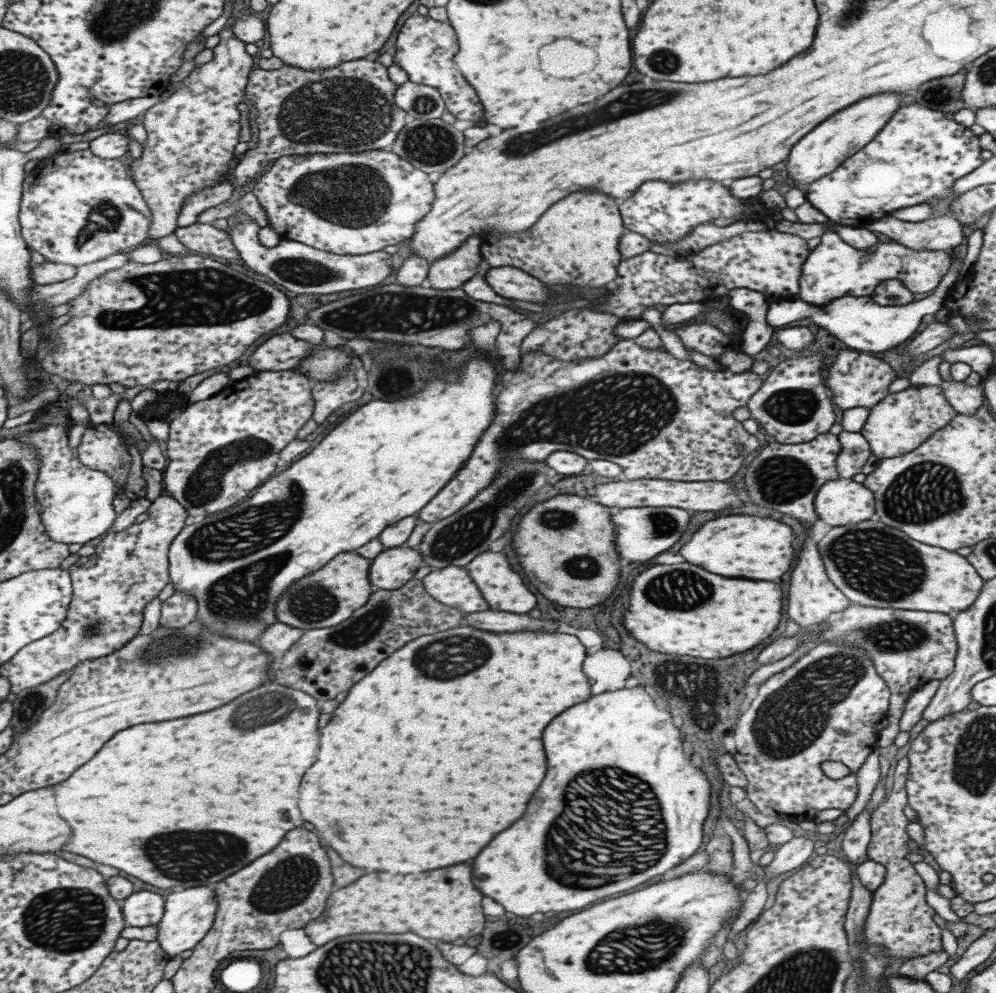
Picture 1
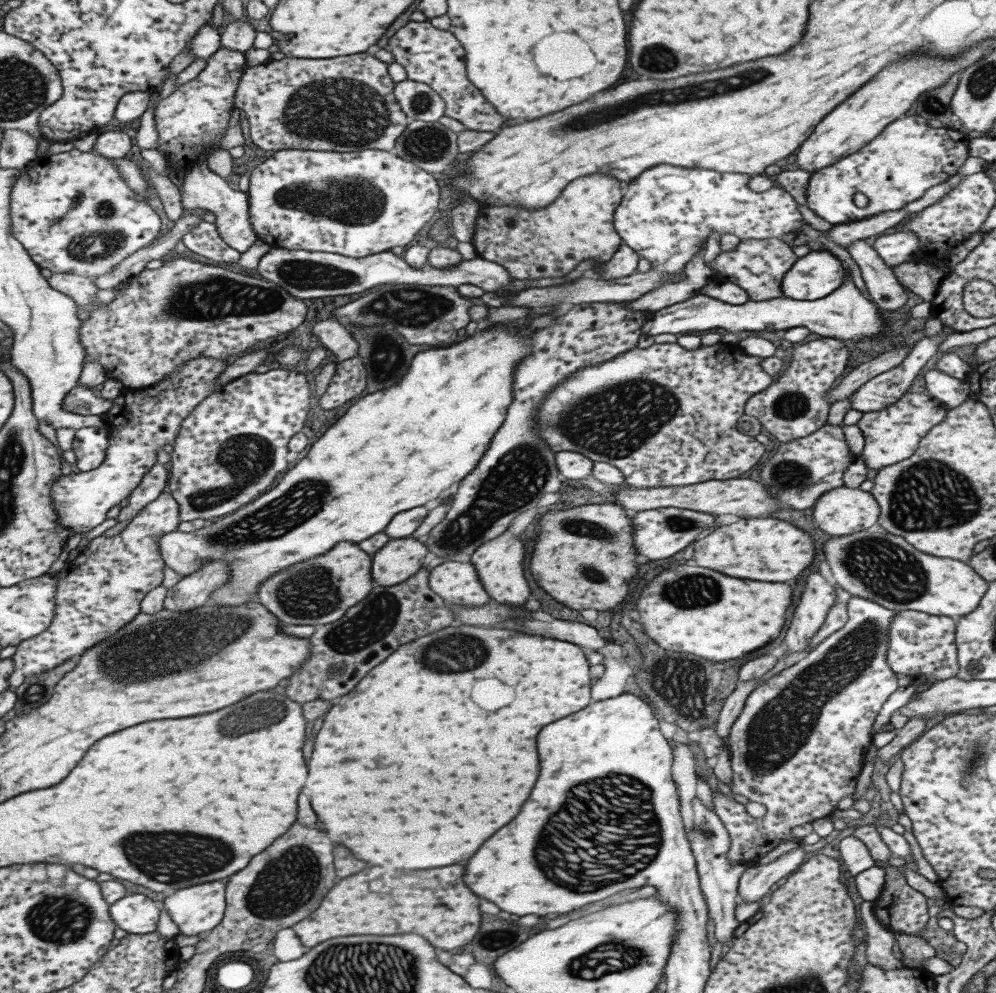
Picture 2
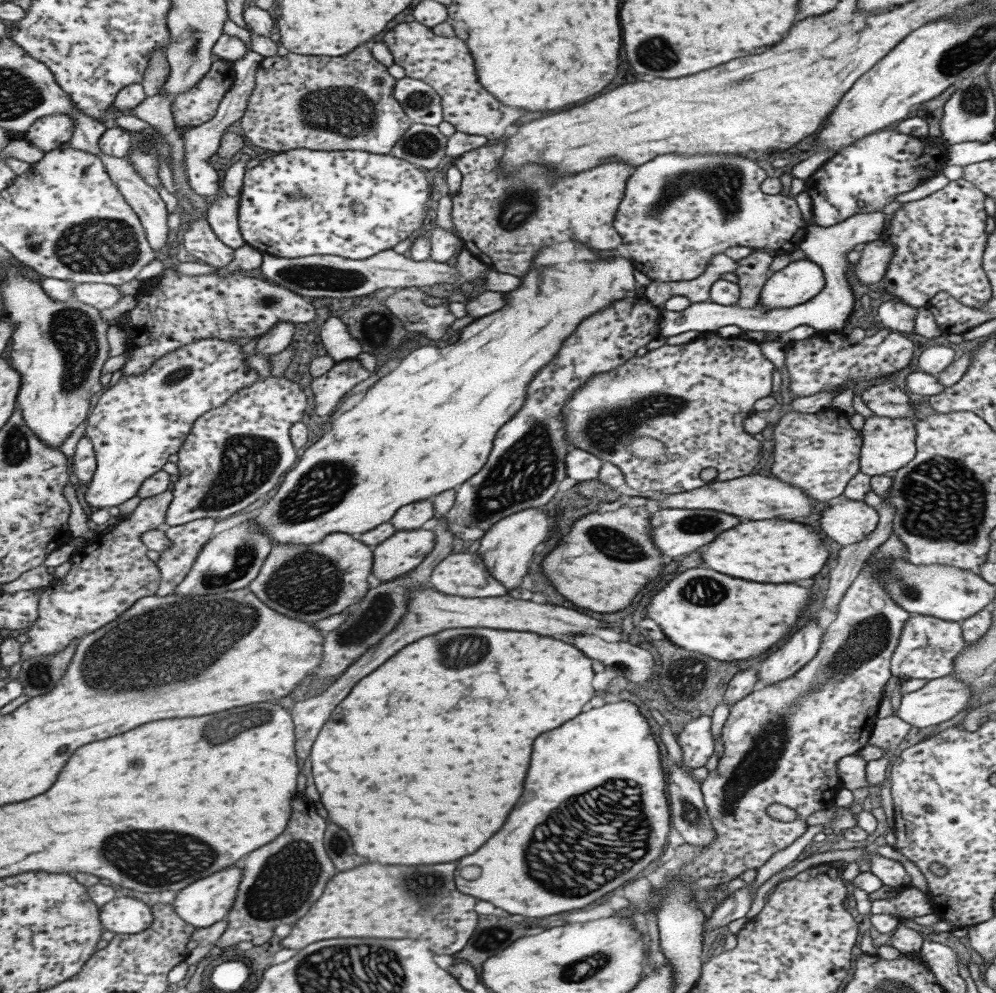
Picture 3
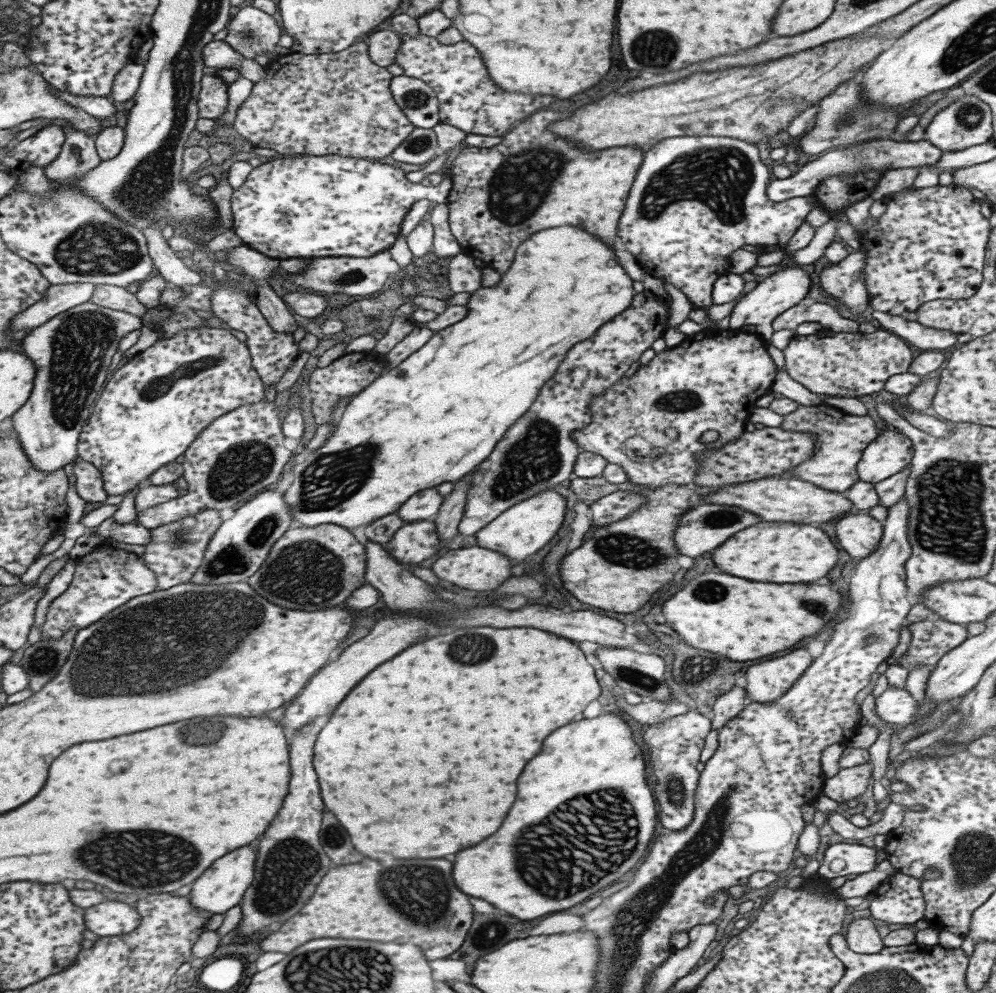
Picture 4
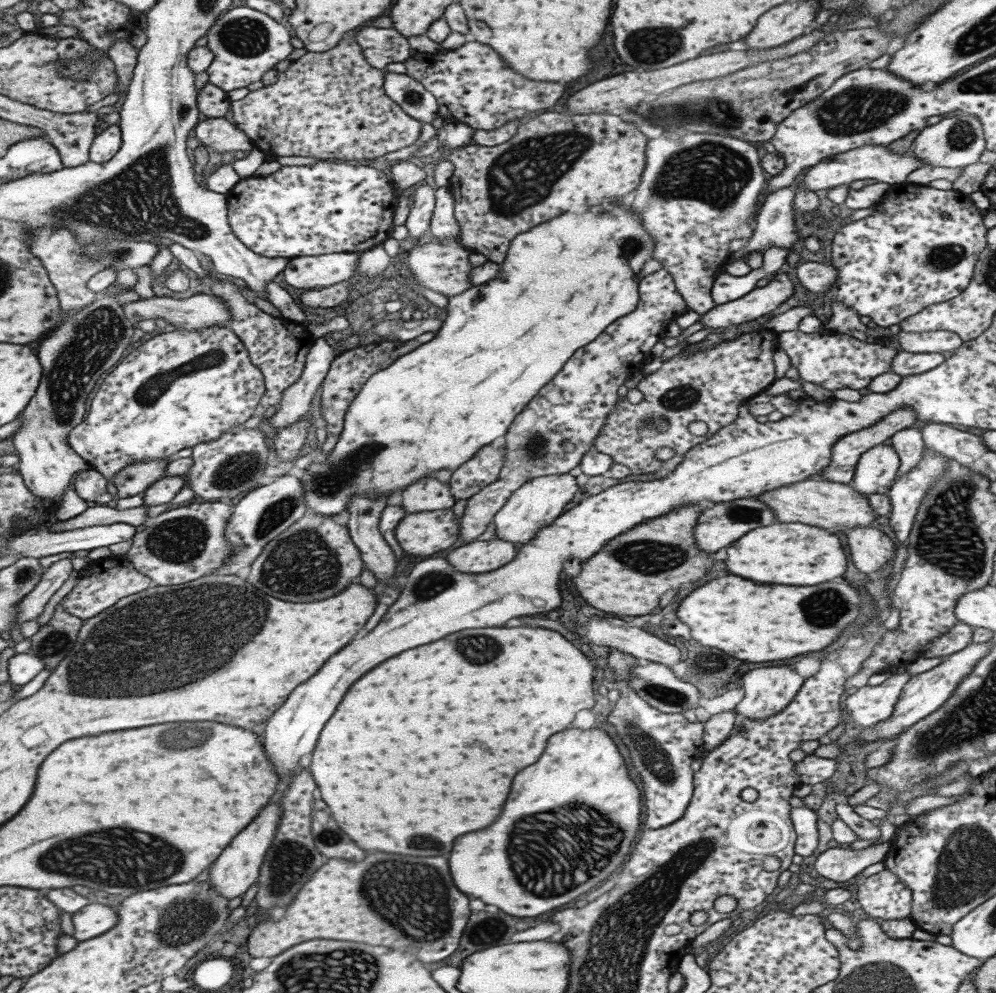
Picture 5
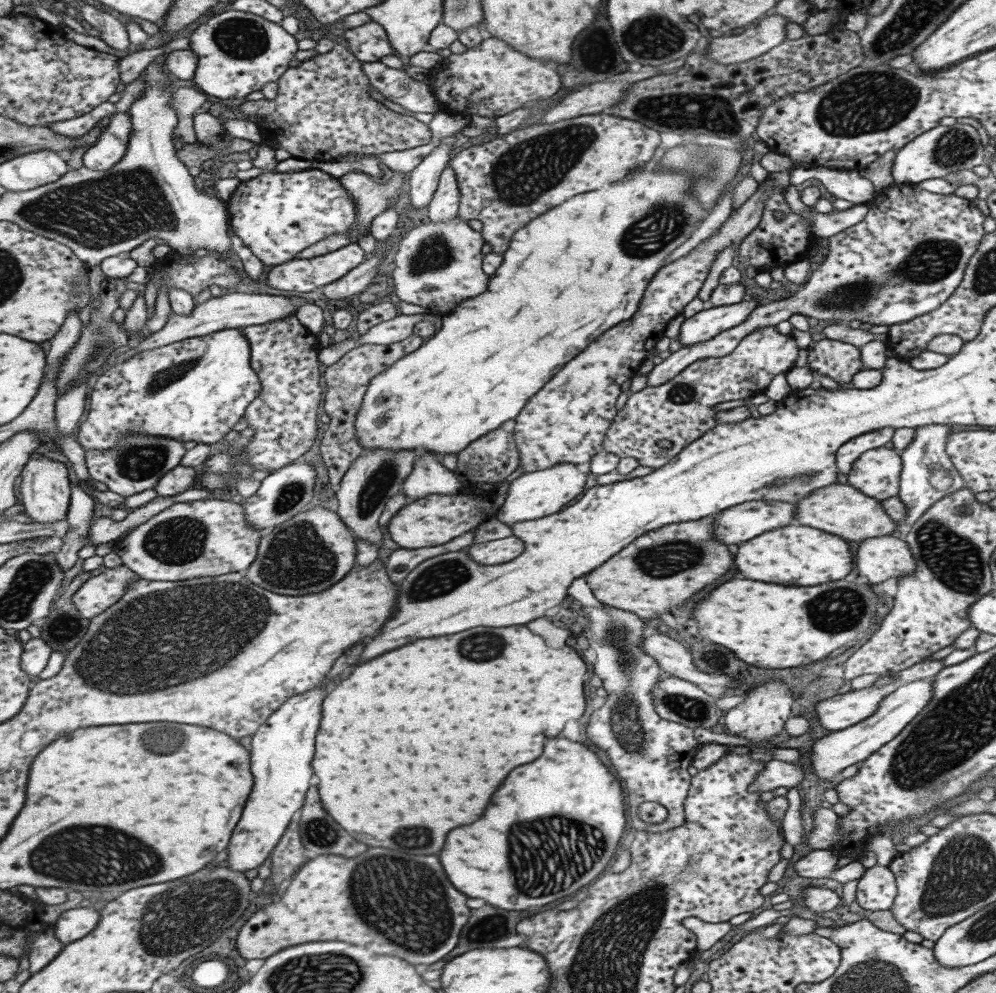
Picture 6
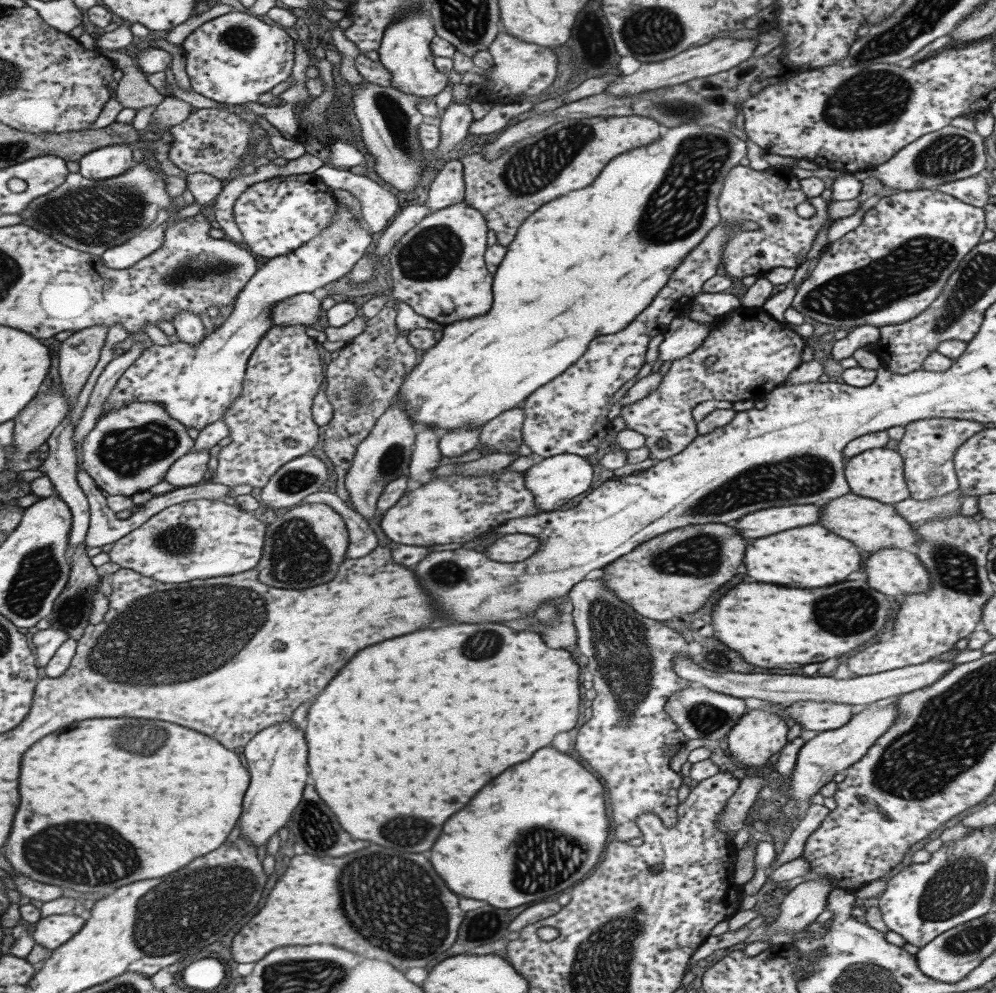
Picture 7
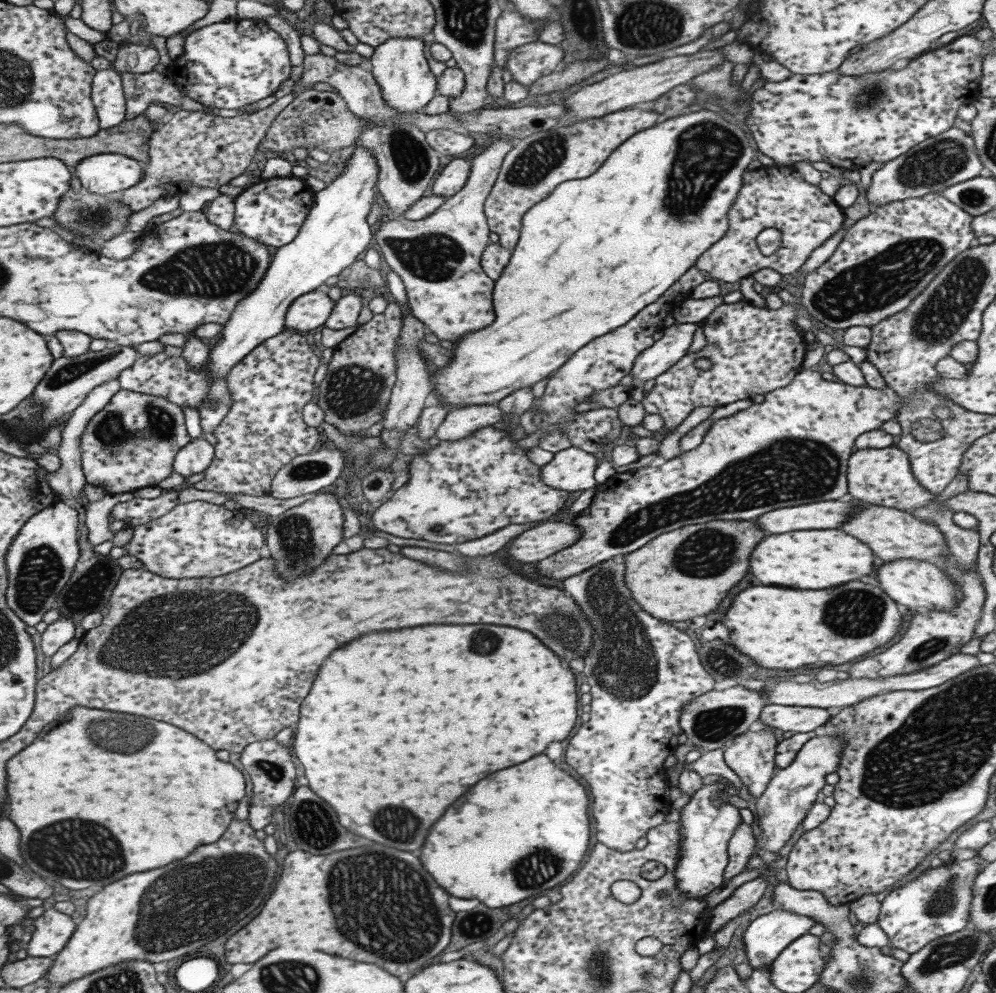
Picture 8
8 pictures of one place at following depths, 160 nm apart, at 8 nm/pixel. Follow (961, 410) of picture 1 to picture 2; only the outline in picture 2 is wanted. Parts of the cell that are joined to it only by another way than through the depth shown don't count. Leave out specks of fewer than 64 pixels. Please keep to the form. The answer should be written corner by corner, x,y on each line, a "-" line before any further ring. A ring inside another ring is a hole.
933,369
925,372
923,382
925,382
928,394
949,409
969,400
969,389
966,381
947,376
940,370

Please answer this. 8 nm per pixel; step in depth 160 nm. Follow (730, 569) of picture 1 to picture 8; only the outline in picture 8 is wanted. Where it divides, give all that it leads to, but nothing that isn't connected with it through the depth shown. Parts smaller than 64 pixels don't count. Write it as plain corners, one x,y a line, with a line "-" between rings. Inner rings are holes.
841,530
785,532
777,536
765,536
753,548
749,556
749,568
753,578
765,586
821,590
867,576
873,570
873,554
865,544

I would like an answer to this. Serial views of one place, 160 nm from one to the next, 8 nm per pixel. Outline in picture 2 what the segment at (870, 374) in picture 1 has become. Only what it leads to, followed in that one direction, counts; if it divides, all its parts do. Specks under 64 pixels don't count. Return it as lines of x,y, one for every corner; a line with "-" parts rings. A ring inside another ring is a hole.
943,326
941,335
935,335
933,337
922,337
911,348
910,351
902,358
902,361
893,368
886,370
885,372
877,374
873,378
865,381
855,392
848,395
848,400
851,402
850,408
853,410
859,410
859,412
877,412
882,408
887,408
890,404
897,402
905,393
913,378
917,376
921,367
937,350
937,346
949,336
953,334
953,329

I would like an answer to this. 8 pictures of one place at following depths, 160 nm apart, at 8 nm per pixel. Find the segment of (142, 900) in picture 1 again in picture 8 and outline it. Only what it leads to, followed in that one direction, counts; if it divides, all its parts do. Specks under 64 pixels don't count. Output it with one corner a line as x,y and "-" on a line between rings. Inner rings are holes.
46,909
33,921
30,937
25,939
25,949
31,956
51,957
59,954
76,928
67,914

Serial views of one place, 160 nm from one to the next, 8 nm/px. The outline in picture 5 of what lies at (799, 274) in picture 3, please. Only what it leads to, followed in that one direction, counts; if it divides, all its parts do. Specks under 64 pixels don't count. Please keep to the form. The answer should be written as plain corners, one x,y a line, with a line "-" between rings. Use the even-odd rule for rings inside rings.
775,273
762,288
755,287
741,298
713,306
700,315
698,321
705,329
726,329
749,323
775,310
781,302
787,300
791,296
792,287
787,273

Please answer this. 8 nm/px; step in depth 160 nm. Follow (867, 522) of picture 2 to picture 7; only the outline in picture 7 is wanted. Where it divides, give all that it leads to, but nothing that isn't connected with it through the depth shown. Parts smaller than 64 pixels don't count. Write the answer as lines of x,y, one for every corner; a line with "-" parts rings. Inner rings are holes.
881,549
865,562
866,583
884,596
903,596
929,591
929,573
911,550

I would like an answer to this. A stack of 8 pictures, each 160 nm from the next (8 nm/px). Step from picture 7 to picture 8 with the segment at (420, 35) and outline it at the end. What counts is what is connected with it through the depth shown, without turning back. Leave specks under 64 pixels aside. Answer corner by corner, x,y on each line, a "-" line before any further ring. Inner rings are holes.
388,38
378,44
368,59
373,76
382,99
388,106
399,113
417,114
435,97
436,78
431,74
423,53
421,38

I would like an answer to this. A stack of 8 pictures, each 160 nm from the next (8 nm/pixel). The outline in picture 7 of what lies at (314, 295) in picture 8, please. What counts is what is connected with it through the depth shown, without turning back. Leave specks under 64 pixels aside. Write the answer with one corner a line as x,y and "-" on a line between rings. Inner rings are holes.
305,292
280,300
270,308
271,324
275,326
311,327
319,320
320,314
319,300

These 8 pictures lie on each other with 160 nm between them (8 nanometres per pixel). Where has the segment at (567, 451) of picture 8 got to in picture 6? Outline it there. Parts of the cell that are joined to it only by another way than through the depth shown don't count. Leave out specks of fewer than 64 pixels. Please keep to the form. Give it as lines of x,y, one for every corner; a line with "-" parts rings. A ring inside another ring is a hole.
555,463
540,471
523,473
510,482
504,502
493,516
499,522
509,526
516,522
533,520
560,511
569,500
573,500
587,487
585,475
571,463

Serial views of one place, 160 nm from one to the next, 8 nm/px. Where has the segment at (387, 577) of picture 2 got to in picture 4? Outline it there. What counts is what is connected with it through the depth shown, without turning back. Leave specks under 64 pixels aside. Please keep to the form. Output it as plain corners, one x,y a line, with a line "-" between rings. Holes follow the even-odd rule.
433,520
403,523
384,546
395,562
417,564
433,556
442,546

